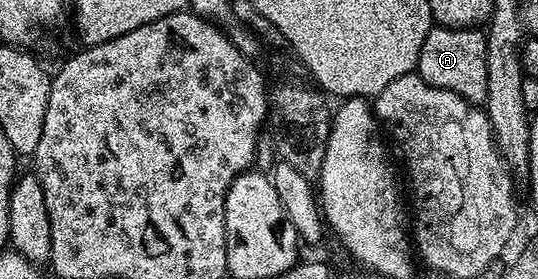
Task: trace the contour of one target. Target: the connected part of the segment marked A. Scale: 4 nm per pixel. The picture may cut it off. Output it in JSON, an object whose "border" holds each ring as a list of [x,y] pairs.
{"border":[[[434,27],[419,51],[418,77],[440,89],[455,91],[463,99],[483,103],[487,99],[487,47],[485,33],[477,27]]]}

